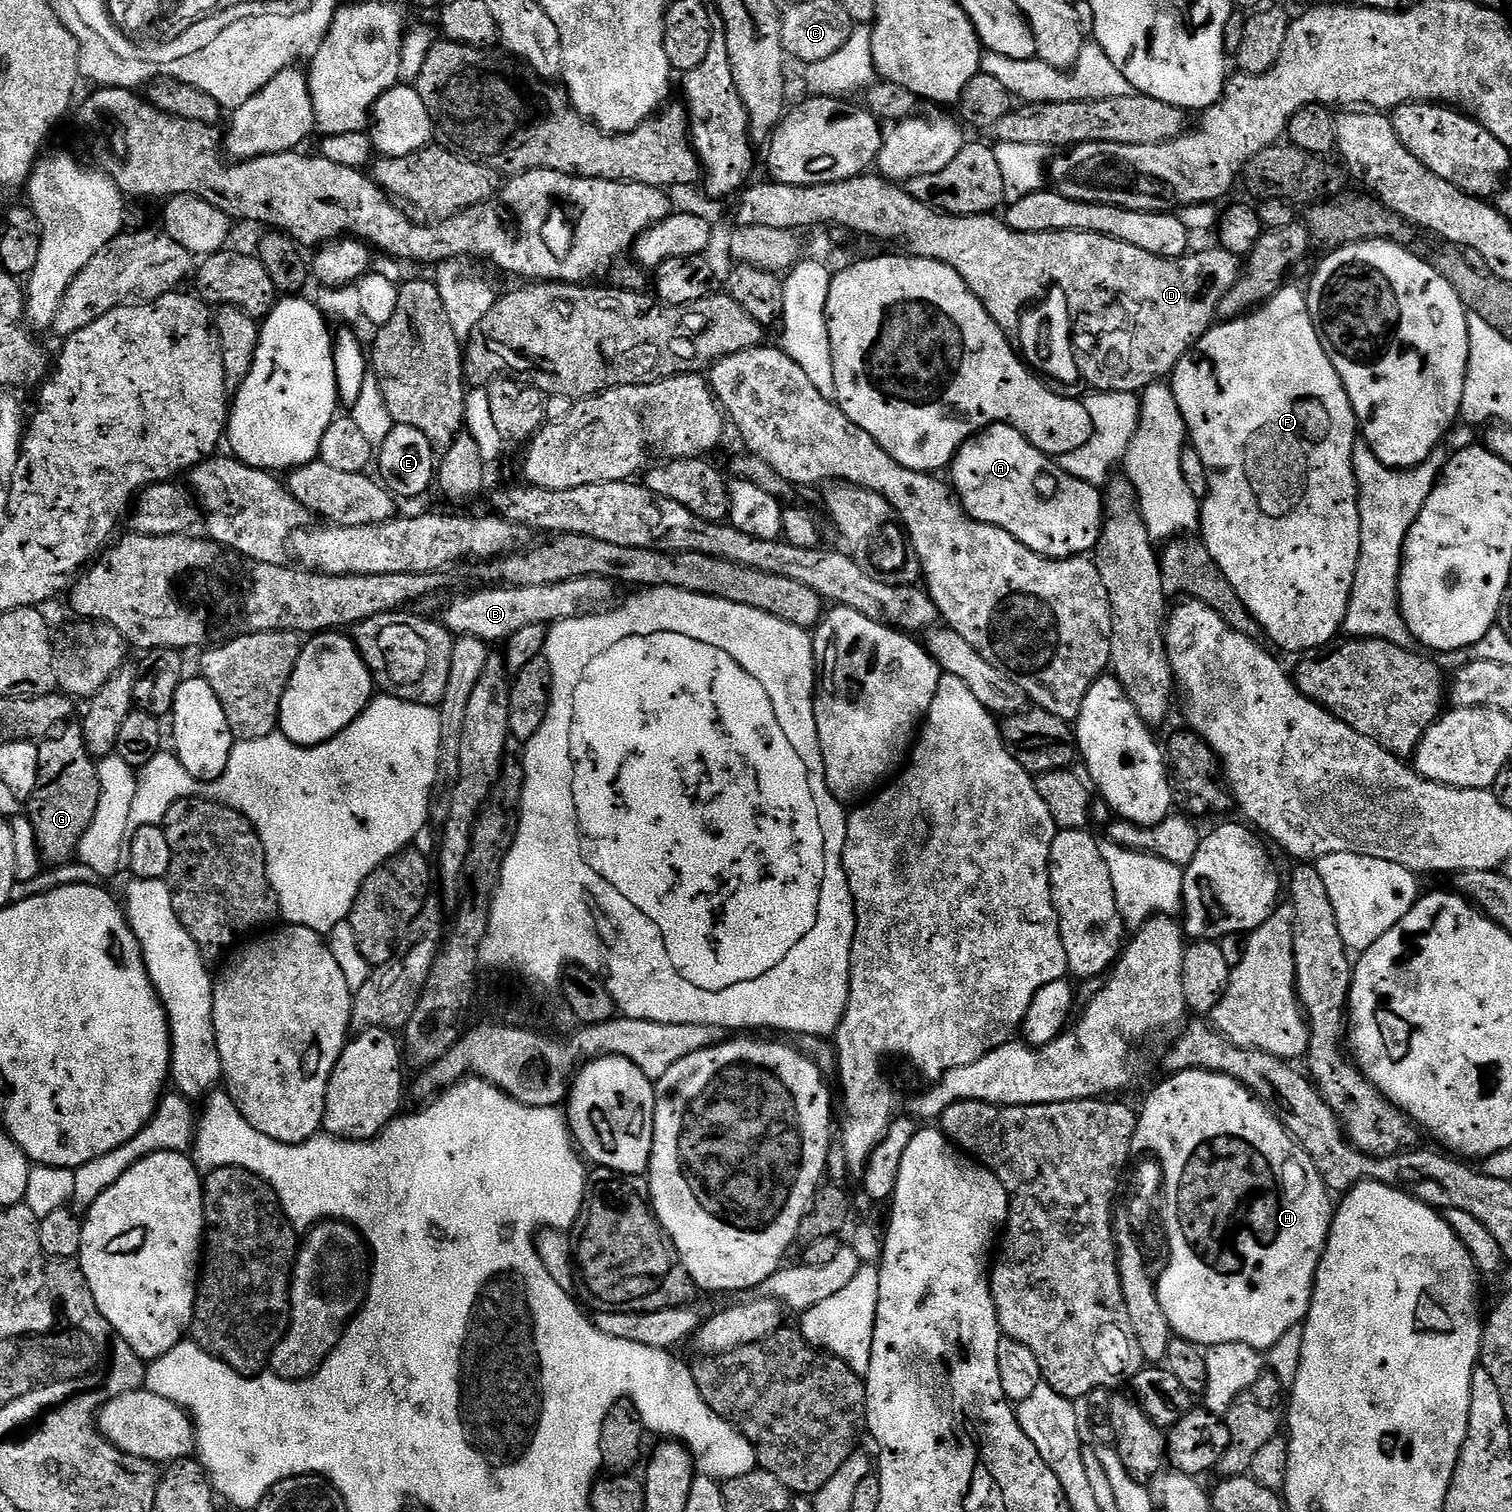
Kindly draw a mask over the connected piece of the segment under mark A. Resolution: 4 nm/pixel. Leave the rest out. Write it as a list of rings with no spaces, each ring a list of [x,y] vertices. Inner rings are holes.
[[[992,424],[964,443],[950,465],[950,483],[964,511],[983,524],[1006,530],[1027,548],[1050,560],[1084,556],[1095,549],[1104,527],[1105,497],[1101,489],[1066,474],[1053,457],[1039,452],[1032,443],[1010,424]]]

